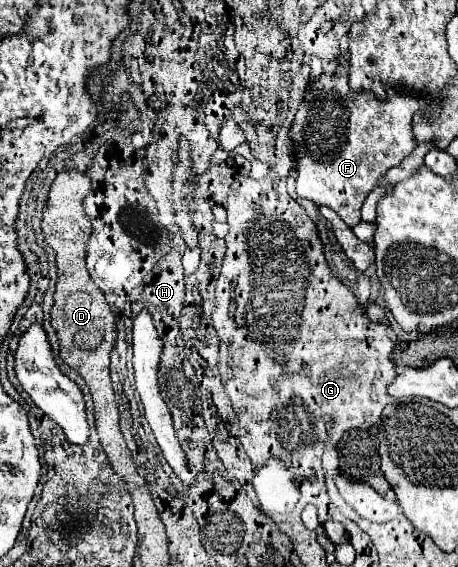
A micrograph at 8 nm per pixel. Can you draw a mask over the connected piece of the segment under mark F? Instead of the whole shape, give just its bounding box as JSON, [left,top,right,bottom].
[291,50,417,228]

